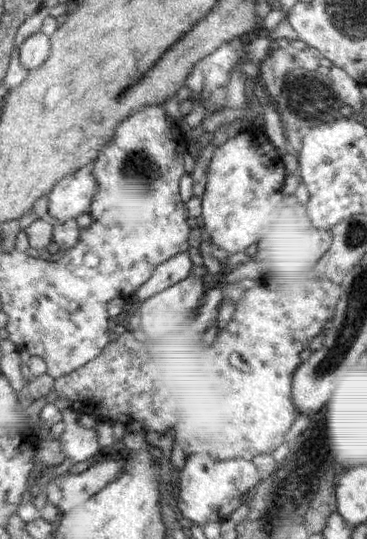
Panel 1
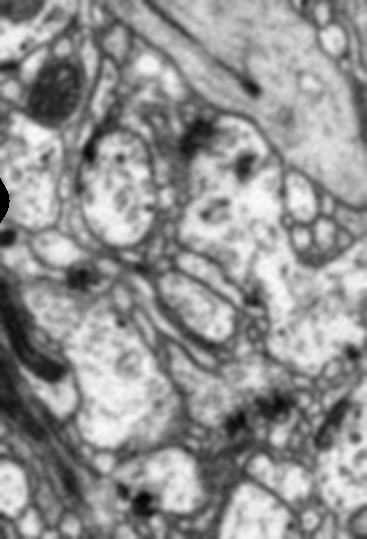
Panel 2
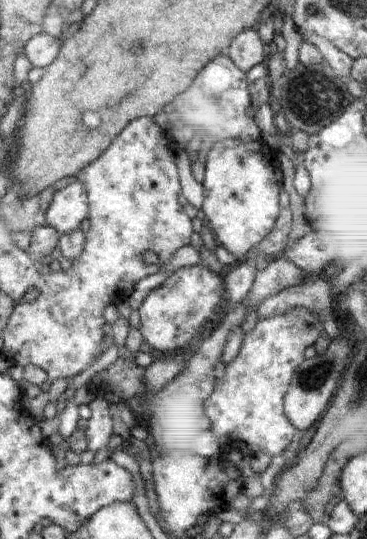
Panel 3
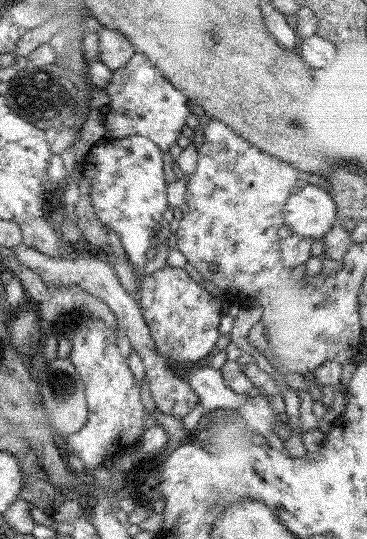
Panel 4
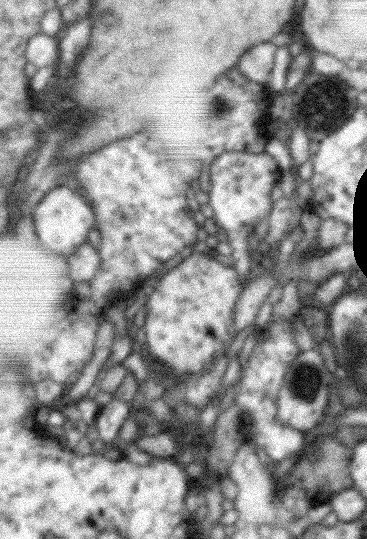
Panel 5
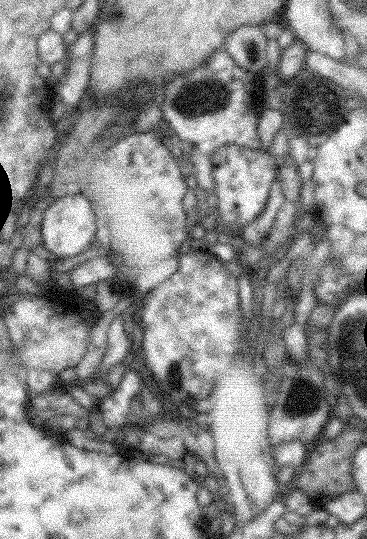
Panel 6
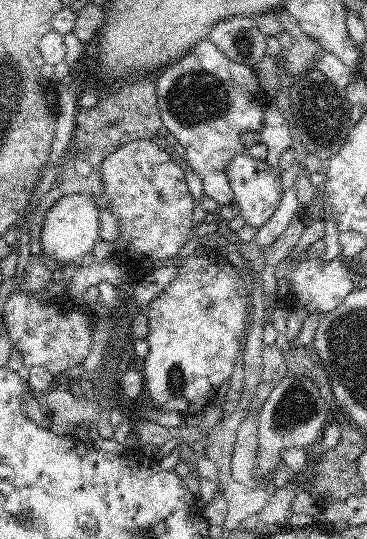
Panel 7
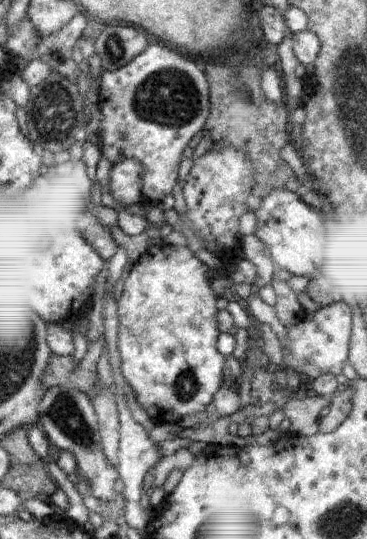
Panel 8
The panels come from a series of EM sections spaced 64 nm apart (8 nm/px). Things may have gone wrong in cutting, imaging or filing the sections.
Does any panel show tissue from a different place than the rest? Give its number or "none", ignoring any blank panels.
none

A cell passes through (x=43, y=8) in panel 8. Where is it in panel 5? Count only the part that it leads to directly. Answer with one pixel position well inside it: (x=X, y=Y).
(x=317, y=20)

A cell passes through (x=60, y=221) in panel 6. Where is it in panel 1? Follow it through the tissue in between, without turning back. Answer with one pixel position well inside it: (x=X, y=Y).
(x=71, y=197)

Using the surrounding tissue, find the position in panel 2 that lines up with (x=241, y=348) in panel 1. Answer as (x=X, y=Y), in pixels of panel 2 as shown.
(x=128, y=346)

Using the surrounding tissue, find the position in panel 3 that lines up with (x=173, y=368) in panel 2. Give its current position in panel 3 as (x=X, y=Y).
(x=206, y=371)

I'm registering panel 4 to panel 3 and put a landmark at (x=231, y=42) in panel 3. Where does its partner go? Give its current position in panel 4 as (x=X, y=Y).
(x=131, y=41)

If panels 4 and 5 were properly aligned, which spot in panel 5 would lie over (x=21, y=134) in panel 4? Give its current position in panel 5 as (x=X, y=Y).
(x=339, y=140)

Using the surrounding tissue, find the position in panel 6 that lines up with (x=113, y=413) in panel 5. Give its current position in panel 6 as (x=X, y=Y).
(x=114, y=410)

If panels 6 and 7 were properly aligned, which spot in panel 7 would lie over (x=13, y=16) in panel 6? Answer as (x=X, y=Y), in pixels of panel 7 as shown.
(x=11, y=16)

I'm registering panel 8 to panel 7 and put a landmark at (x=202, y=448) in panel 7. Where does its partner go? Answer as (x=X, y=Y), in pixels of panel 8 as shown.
(x=157, y=451)

